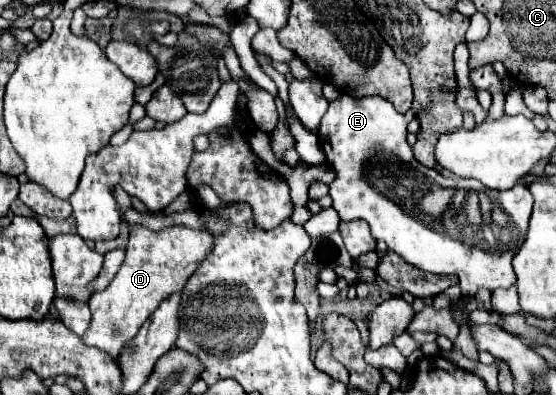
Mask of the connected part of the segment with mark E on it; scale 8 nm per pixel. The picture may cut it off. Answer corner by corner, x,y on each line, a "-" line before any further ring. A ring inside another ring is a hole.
341,95
339,99
335,99
335,101
329,103
329,111
325,113
325,119
321,119
319,143
321,143
323,151
325,151
327,165
335,171
335,181
329,185
329,195
333,199
333,209
339,213
341,221
355,221
355,219
367,221
369,227
371,227
373,239
385,241
387,249
393,251
393,253
397,253
397,255
401,255
407,263
411,263
411,265
415,265
415,267
419,267
423,271
429,271
429,273
455,273
459,277
459,281
461,281
463,295
475,295
479,287
487,287
489,291
493,291
497,287
509,287
509,285
513,285
515,283
515,273
513,273
511,259
517,253
517,247
525,241
525,231
527,231
527,223
529,223
529,215
531,215
531,207
533,207
533,195
531,195
529,187
523,185
523,183
515,183
507,191
495,191
495,189
489,189
483,183
473,181
473,179
459,179
457,177
457,181
445,181
445,177
439,171
427,169
425,165
417,163
417,159
413,157
413,149
407,143
407,125
413,119
415,119
413,109
409,109
405,115
401,115
401,113
395,111
395,107
389,101
385,101
381,97
363,97
359,101
357,97
-
437,183
451,183
451,185
447,185
447,189
439,189
439,195
437,195
-
471,195
479,195
479,199
481,199
481,195
487,195
487,203
479,203
479,209
477,209
477,205
471,205
471,207
475,207
475,211
481,211
481,215
469,211
469,199
471,199

